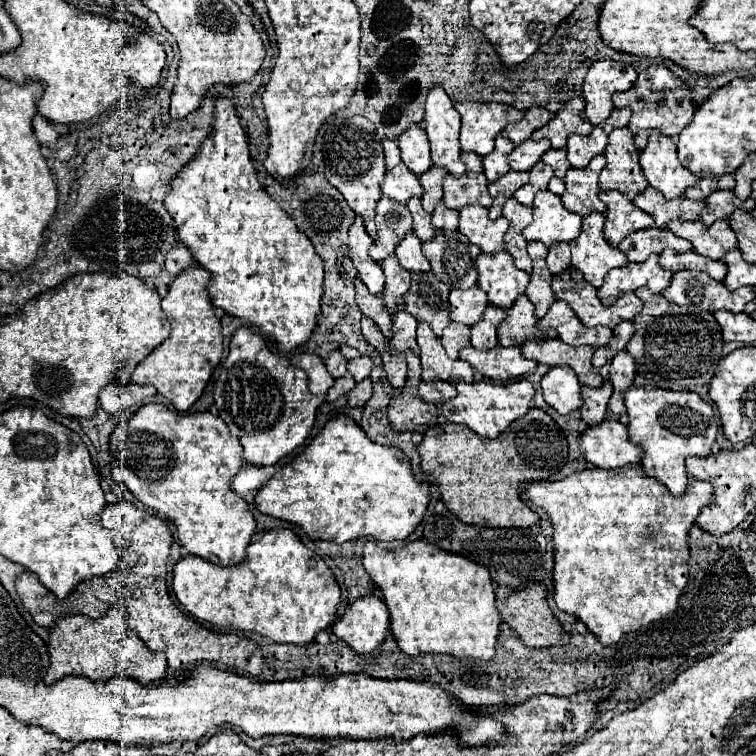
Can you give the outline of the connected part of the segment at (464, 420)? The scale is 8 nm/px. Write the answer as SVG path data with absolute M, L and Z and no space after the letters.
M517 380L517 382L459 382L457 384L457 396L453 400L443 402L443 416L449 422L465 424L469 430L473 430L479 436L495 438L499 436L513 420L521 418L531 406L533 406L535 388L529 380Z

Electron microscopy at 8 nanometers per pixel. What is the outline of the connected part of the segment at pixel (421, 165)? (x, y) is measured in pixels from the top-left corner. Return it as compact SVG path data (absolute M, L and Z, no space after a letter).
M411 124L397 140L401 148L401 160L415 176L421 176L425 170L429 170L429 166L433 166L429 156L429 140L419 124Z

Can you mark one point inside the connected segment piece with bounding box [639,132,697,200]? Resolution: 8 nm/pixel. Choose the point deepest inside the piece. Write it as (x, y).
(659, 163)

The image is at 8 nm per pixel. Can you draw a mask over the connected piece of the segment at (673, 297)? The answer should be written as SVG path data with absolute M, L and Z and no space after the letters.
M693 270L675 272L663 296L665 300L677 306L697 306L707 312L715 310L743 312L745 304L755 300L755 292L751 286L731 292L725 288L725 284L713 280L705 272L693 272Z

